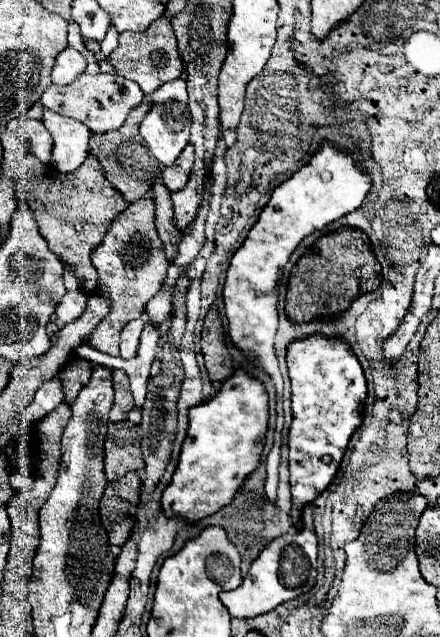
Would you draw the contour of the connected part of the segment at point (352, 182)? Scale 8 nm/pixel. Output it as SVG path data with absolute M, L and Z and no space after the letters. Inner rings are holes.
M322 143L316 155L296 171L288 181L274 189L268 205L262 209L260 219L250 229L242 247L234 253L226 281L224 281L224 309L228 319L228 337L236 349L240 349L248 361L256 367L264 369L274 387L276 387L276 433L274 433L274 447L266 459L266 481L264 491L270 503L276 501L278 489L278 465L280 465L280 431L282 431L282 375L278 369L276 353L274 353L274 335L278 329L278 285L282 277L282 269L288 263L290 255L298 247L298 243L312 235L314 231L324 229L332 221L340 219L342 215L358 209L364 197L370 191L370 177L360 171L358 163L352 159L350 153L338 151L332 143Z

